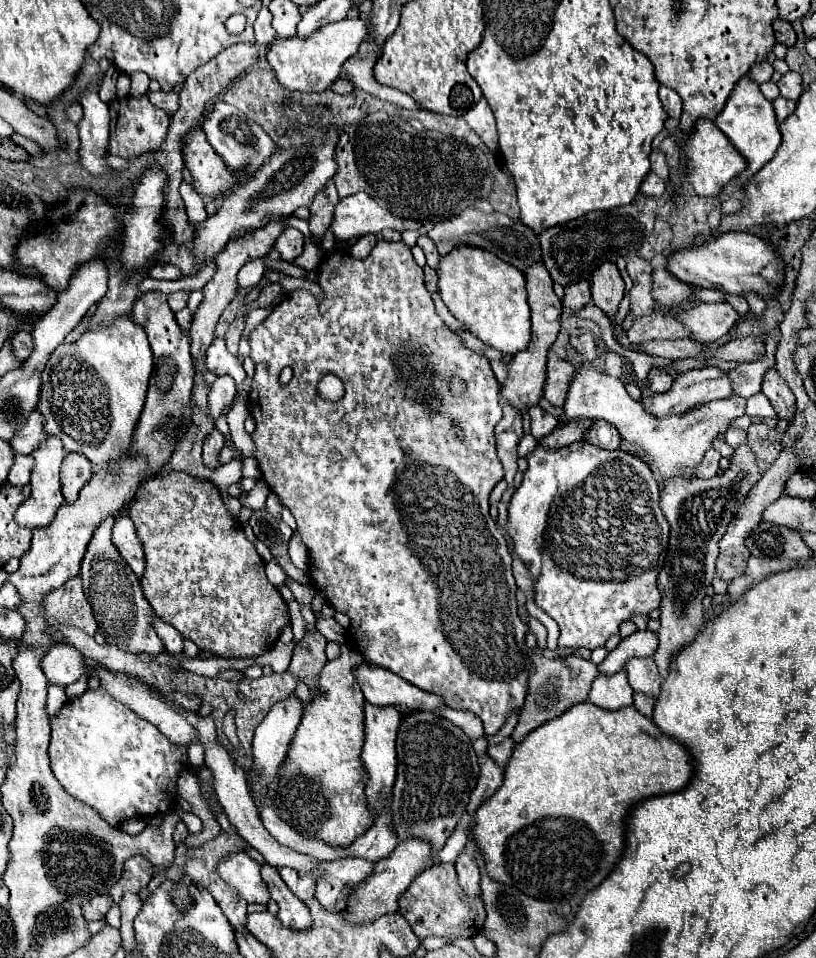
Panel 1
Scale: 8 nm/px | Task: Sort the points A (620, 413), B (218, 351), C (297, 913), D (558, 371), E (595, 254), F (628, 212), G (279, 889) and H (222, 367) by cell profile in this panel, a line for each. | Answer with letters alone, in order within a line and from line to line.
A
B H
C G
D
E F

